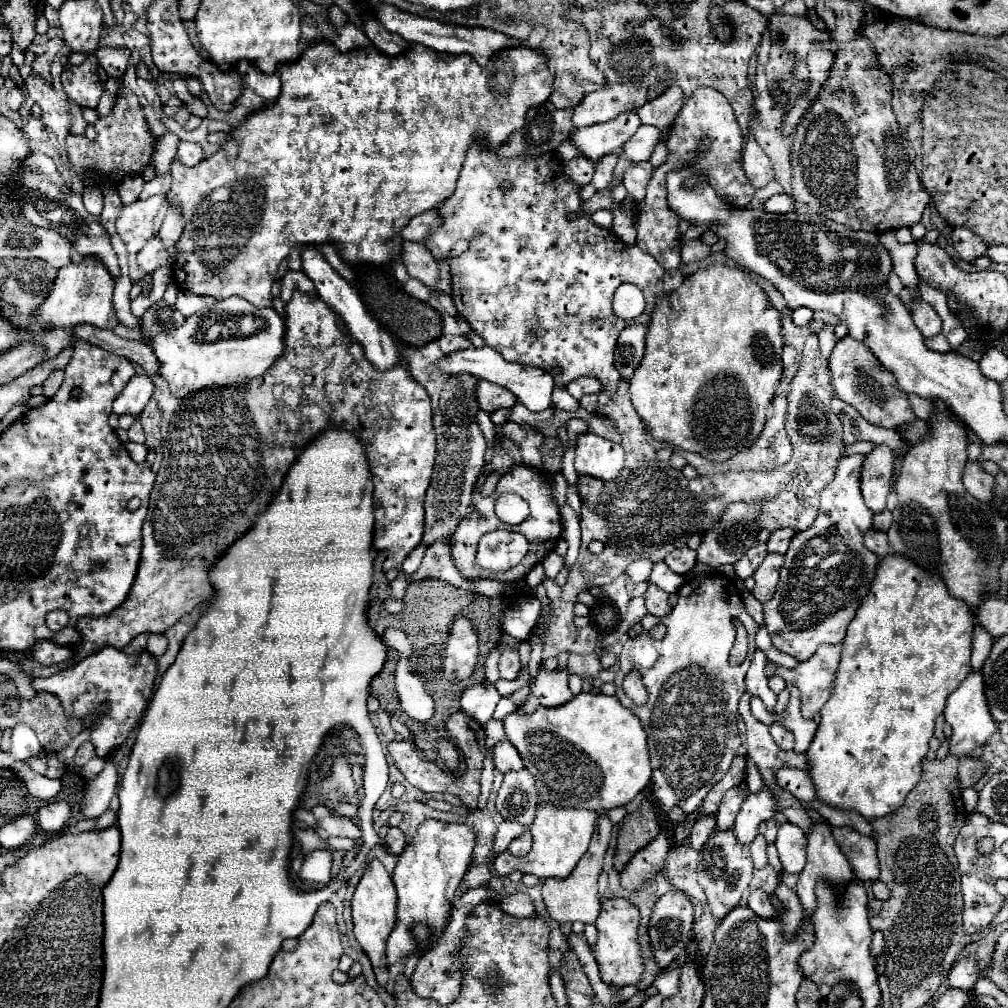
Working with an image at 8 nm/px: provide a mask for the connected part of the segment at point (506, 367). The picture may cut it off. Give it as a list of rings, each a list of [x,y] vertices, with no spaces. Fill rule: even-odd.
[[[484,346],[484,348],[468,348],[464,352],[454,352],[452,356],[446,356],[438,364],[446,374],[458,374],[458,372],[468,372],[476,378],[500,384],[514,392],[518,400],[532,412],[540,412],[552,406],[552,390],[554,390],[554,380],[548,372],[542,372],[542,368],[530,368],[524,364],[510,364],[506,362],[494,348]]]

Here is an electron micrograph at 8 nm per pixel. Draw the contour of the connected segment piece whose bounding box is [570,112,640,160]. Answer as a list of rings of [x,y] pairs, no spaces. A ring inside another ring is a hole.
[[[626,112],[614,120],[608,120],[606,124],[578,128],[570,138],[580,154],[588,156],[590,160],[600,160],[610,152],[620,152],[630,136],[638,130],[638,126],[640,118],[634,112]]]

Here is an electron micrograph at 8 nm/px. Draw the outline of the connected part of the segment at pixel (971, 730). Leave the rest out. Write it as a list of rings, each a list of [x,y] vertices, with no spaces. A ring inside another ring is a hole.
[[[972,670],[960,686],[950,694],[946,710],[944,710],[946,722],[952,726],[952,738],[950,738],[950,752],[958,758],[968,756],[974,748],[982,746],[994,732],[996,732],[996,722],[990,716],[990,708],[986,704],[986,694],[984,694],[984,680],[980,670]]]

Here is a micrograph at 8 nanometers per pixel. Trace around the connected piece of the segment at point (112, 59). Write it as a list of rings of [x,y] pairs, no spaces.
[[[102,46],[102,48],[98,48],[96,58],[98,58],[102,70],[106,72],[106,76],[122,78],[124,72],[126,72],[128,60],[130,60],[130,50],[128,48],[108,48],[108,46]]]

